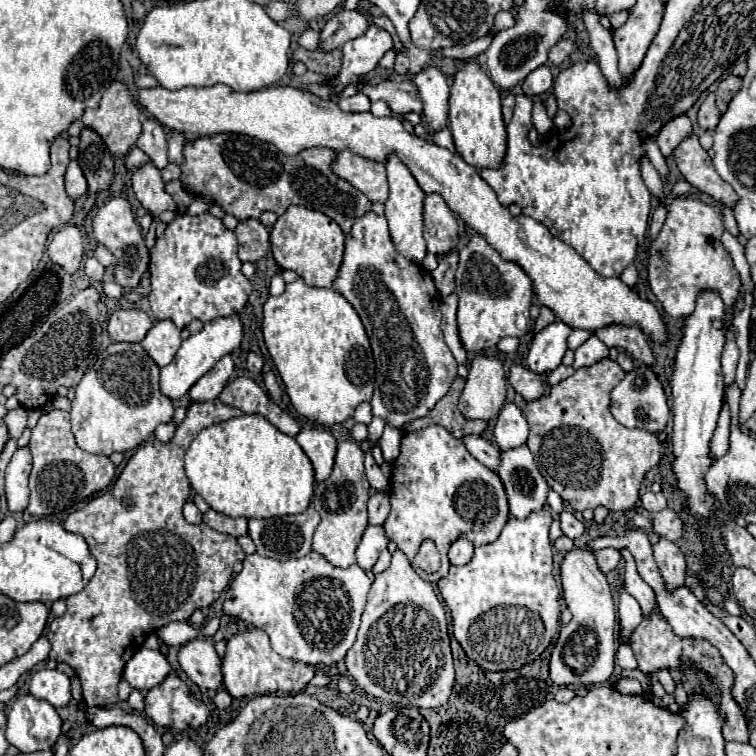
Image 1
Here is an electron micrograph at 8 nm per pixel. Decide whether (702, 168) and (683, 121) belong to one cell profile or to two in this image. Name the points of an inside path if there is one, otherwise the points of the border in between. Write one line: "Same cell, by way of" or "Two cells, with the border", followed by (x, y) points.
Two cells, with the border (671, 157), (676, 146), (683, 142), (684, 138), (695, 132)

